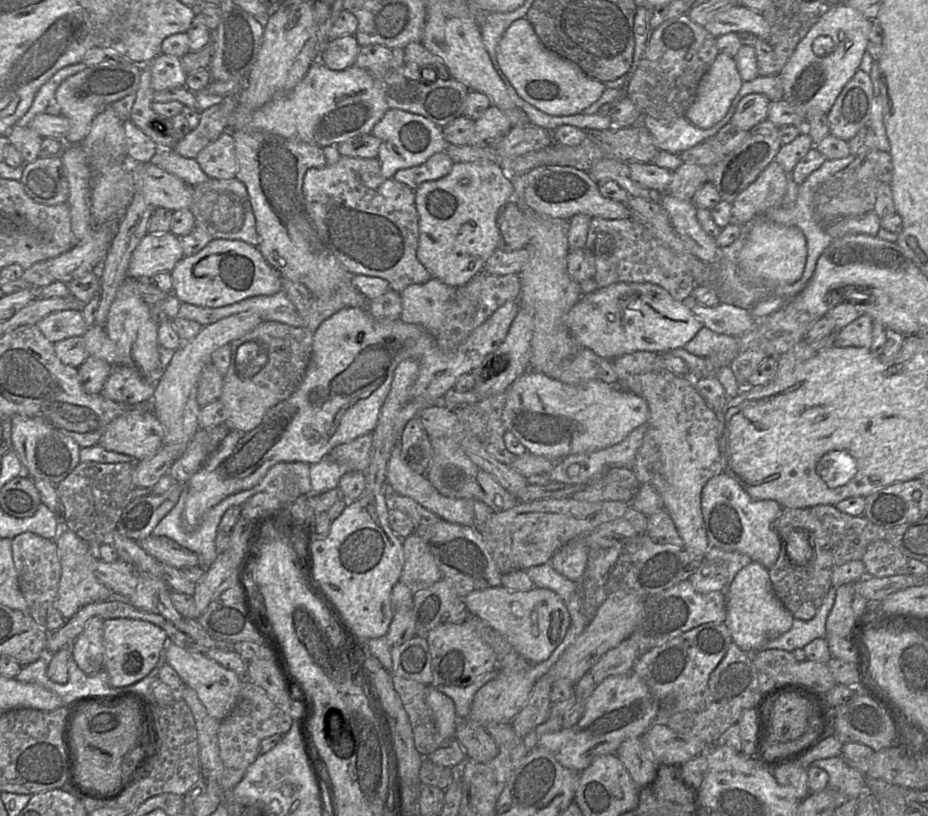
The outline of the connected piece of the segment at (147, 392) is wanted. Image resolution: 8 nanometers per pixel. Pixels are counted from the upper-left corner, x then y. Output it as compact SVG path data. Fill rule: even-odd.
M112 364L110 374L100 394L126 404L140 404L151 399L155 386L136 370L124 364Z

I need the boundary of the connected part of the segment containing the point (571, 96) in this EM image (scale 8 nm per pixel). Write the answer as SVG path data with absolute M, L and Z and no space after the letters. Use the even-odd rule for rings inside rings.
M525 17L515 20L504 33L497 47L497 60L517 94L550 115L580 114L596 102L606 89L603 82L588 76L576 63L546 48Z

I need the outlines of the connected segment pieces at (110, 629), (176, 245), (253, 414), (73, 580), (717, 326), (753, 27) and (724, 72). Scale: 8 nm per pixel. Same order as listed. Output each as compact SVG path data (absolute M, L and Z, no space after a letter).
M106 619L103 629L106 669L109 684L114 688L126 687L145 678L157 666L169 639L162 628L139 619Z
M170 231L161 234L146 234L134 248L127 277L147 280L156 273L170 272L184 257L180 239Z
M266 321L230 343L230 364L223 376L219 397L227 412L223 424L230 431L253 430L268 409L287 399L298 388L311 359L313 333L303 326Z
M63 528L54 539L61 563L61 577L55 607L64 619L72 618L82 607L106 600L124 600L121 594L105 586L95 574L98 558L93 554L92 545L67 528Z
M689 296L683 303L703 326L717 334L738 338L752 330L758 321L750 310L724 302L707 307Z
M742 5L715 14L703 27L715 37L730 32L747 32L767 40L770 35L769 25L761 12Z
M719 52L712 64L702 75L695 98L684 116L693 125L700 128L710 128L719 122L728 112L731 103L739 92L743 80L738 72L733 56Z

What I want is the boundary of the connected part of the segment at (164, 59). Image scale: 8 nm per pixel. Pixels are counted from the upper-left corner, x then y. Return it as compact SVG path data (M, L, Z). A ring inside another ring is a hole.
M160 53L148 65L154 91L185 86L187 74L182 68L180 58Z

